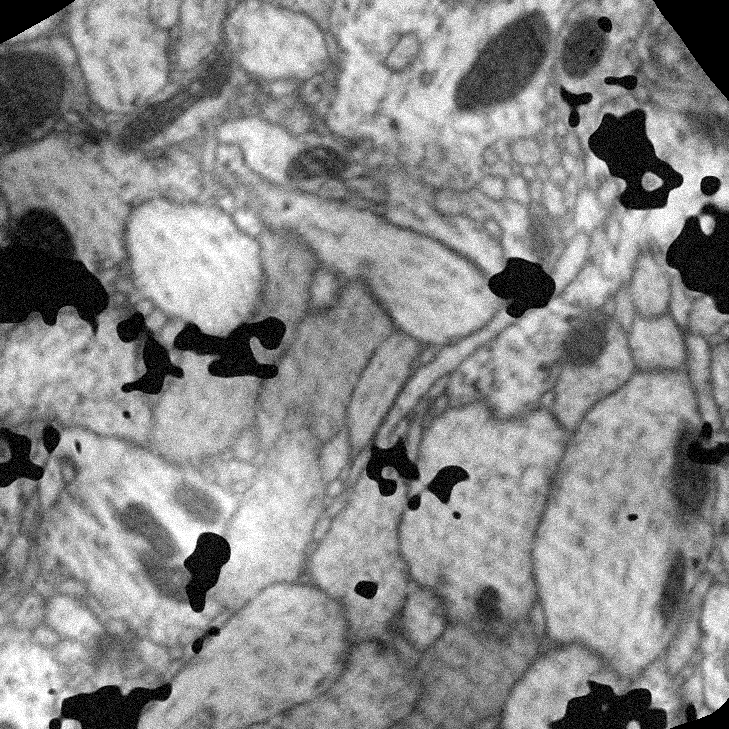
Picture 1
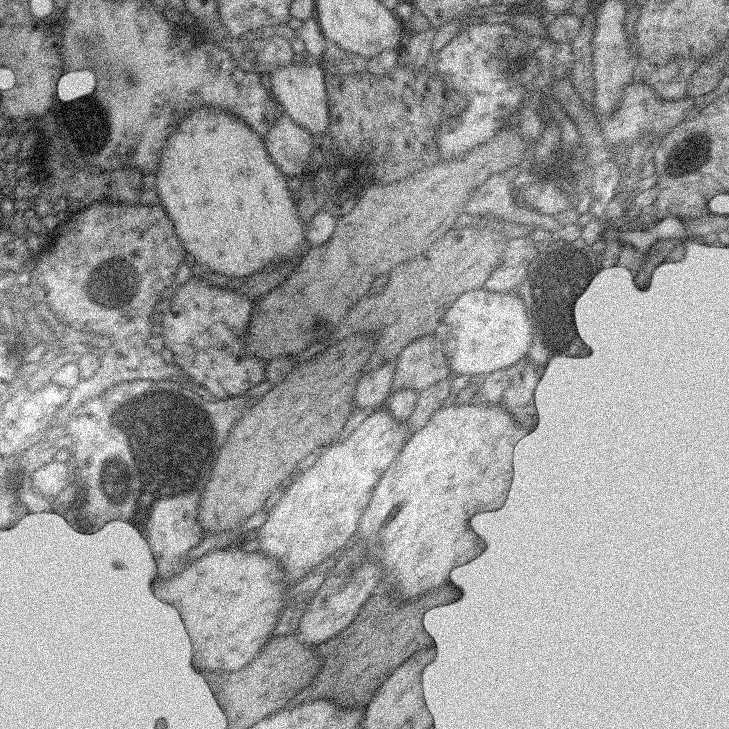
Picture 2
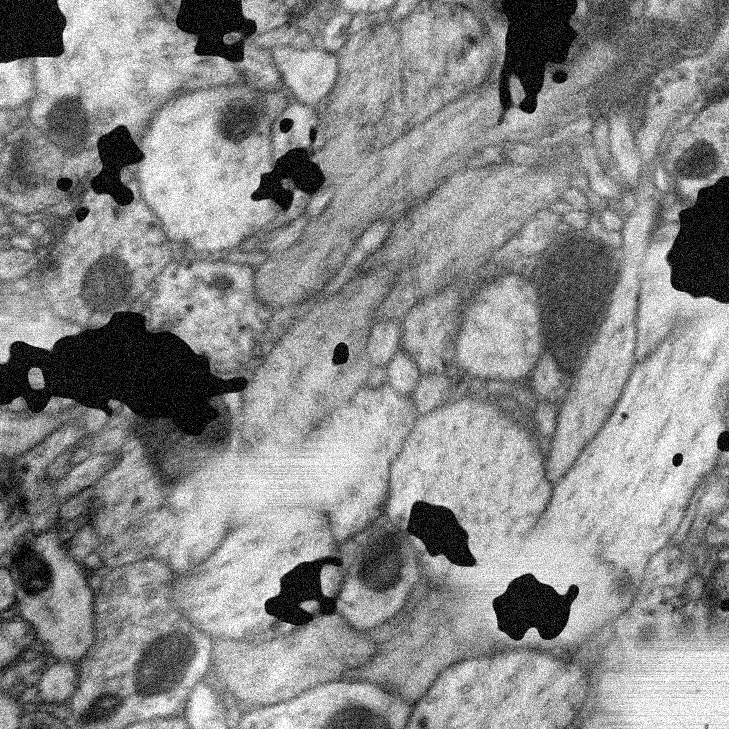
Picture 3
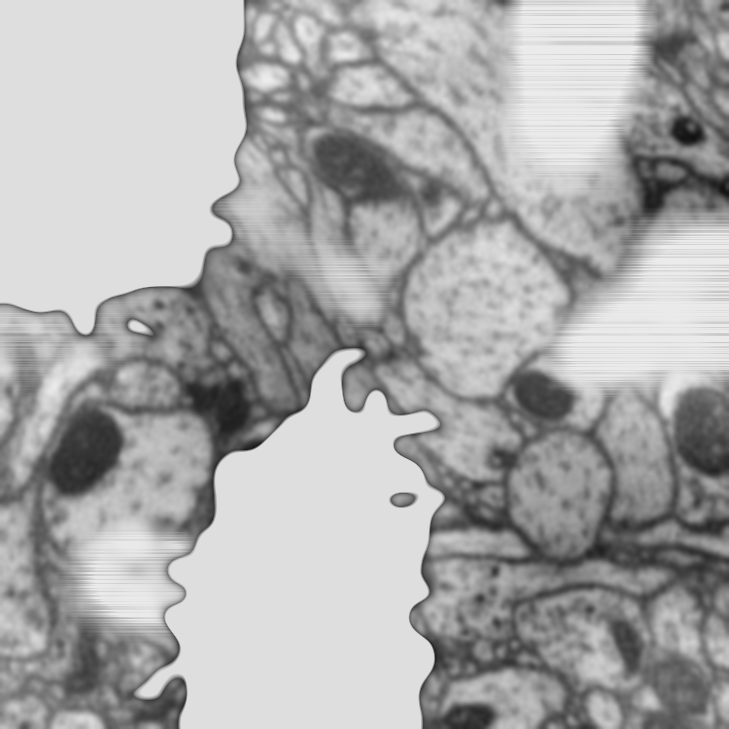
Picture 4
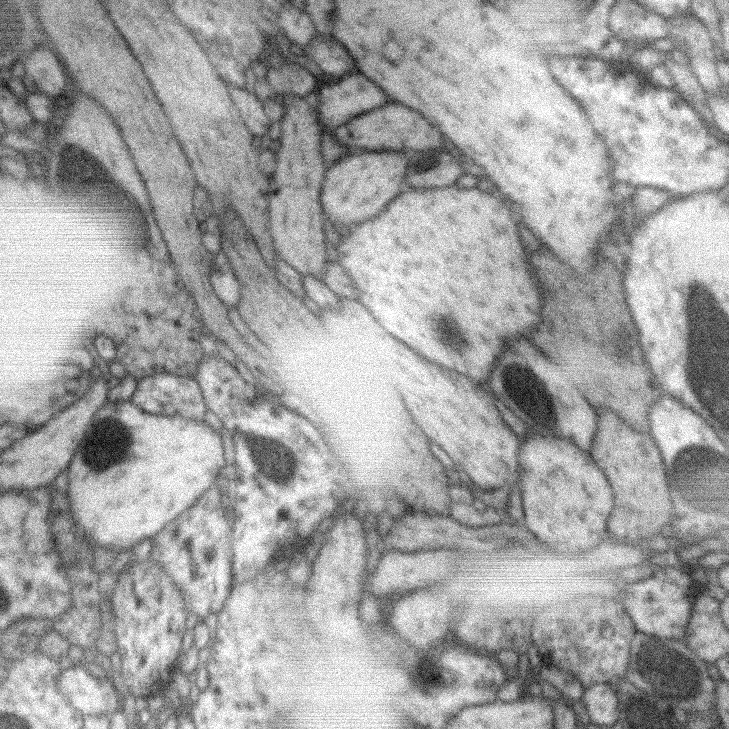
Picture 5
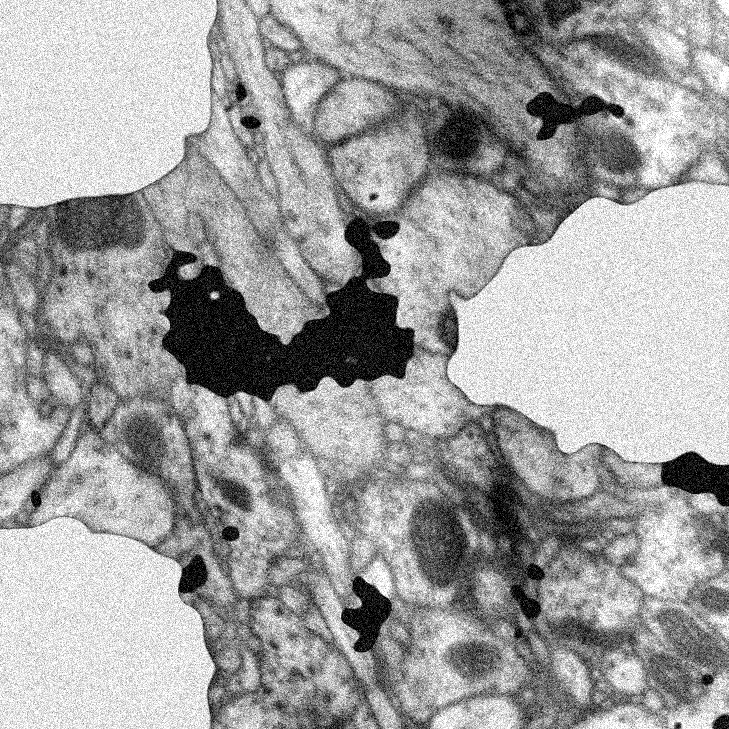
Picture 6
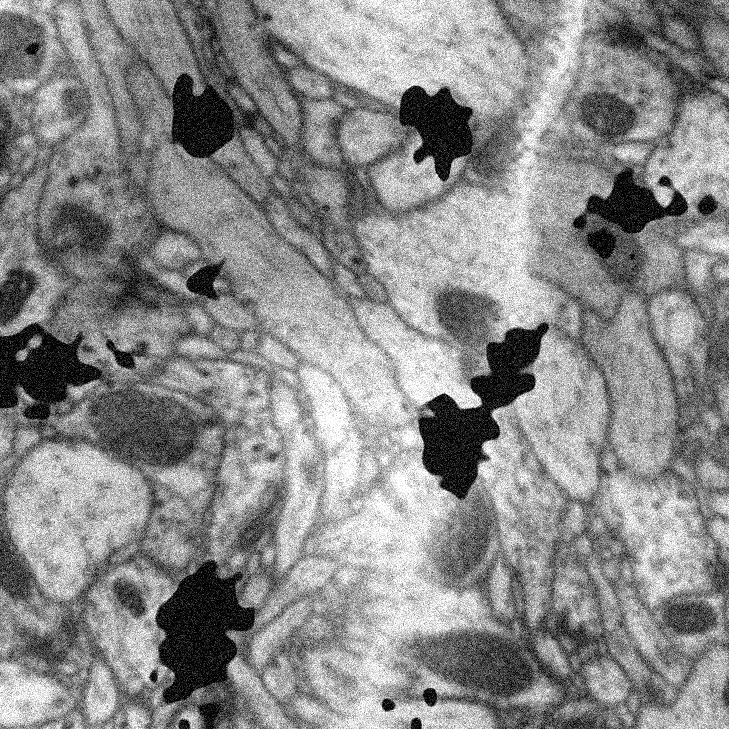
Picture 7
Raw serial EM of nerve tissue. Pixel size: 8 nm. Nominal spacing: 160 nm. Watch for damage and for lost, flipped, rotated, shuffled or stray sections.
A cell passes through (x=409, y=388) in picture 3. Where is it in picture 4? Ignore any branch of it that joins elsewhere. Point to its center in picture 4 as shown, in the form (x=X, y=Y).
(x=375, y=347)

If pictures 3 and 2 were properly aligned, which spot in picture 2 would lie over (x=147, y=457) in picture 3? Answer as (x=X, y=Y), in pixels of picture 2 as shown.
(x=135, y=466)

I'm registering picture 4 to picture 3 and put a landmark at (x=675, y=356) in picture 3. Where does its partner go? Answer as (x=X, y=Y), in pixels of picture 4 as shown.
(x=446, y=64)

